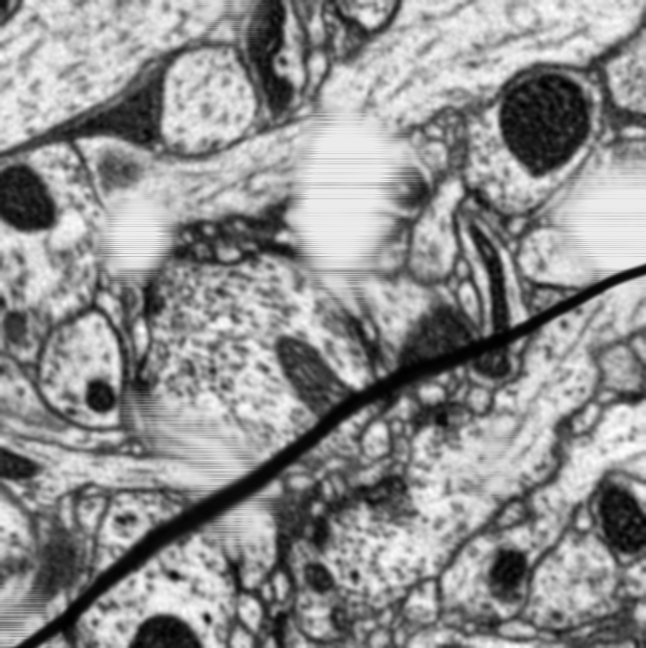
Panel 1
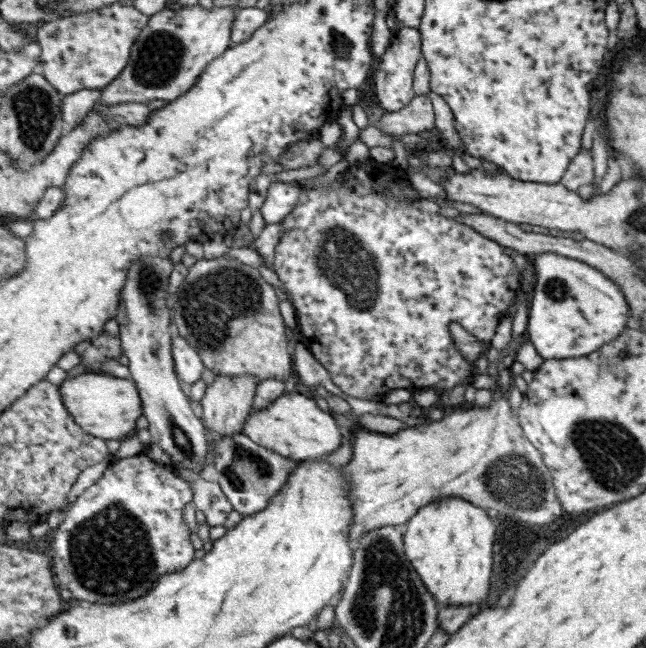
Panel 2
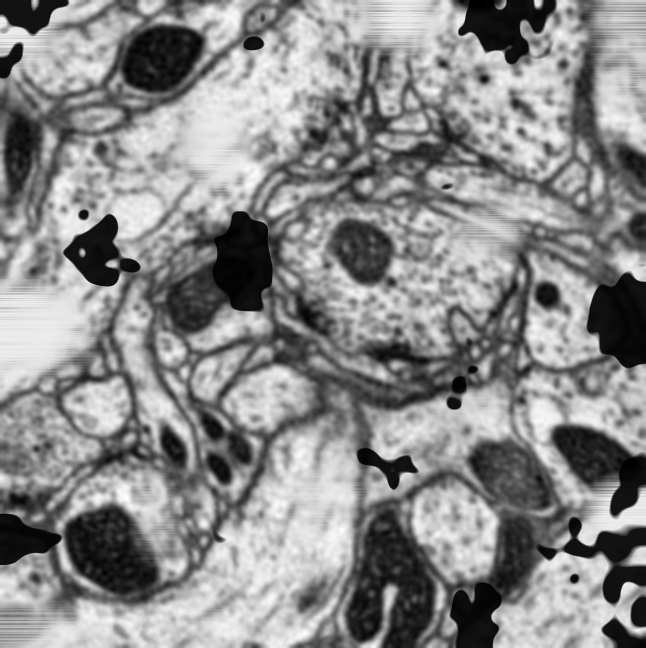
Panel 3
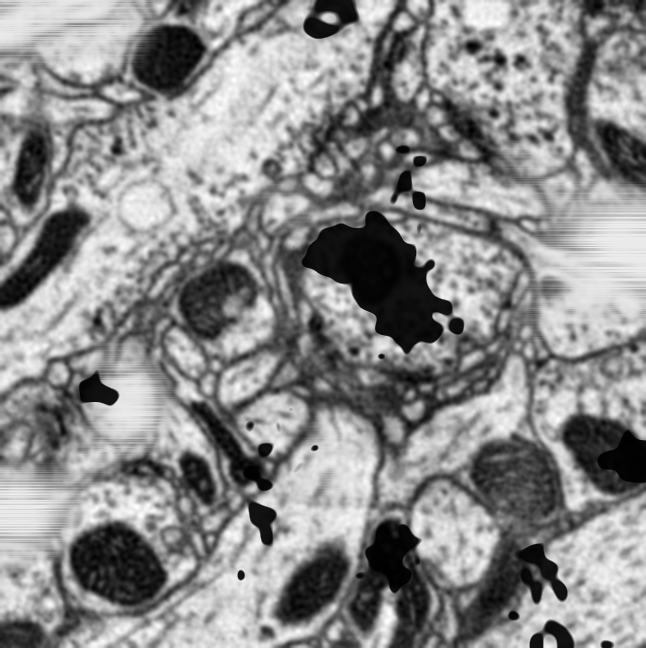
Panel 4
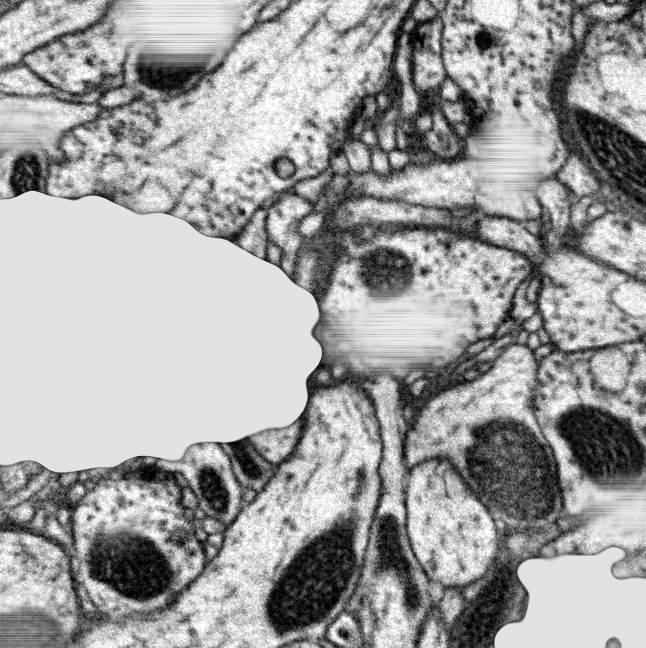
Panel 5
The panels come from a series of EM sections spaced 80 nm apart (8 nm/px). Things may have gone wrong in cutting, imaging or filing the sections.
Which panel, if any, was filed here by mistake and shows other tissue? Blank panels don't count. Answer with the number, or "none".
none

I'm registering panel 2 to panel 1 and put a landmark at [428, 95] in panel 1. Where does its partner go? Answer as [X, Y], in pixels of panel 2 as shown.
[222, 568]

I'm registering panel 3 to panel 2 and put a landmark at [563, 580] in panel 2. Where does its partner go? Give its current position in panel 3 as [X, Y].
[572, 567]

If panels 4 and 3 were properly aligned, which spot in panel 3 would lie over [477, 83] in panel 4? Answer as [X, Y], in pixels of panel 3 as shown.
[466, 91]

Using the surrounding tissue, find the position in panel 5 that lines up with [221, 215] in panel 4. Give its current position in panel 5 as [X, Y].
[226, 211]

